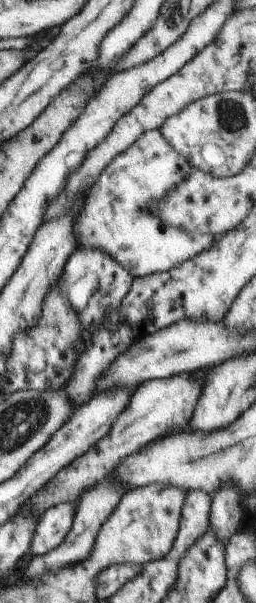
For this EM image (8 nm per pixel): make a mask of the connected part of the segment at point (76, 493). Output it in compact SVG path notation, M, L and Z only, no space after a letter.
M186 373L174 375L170 379L145 381L130 393L127 404L112 422L108 433L102 436L90 449L74 458L66 467L56 472L35 494L32 494L19 509L40 517L53 505L72 502L77 503L81 493L94 487L99 481L114 473L117 465L128 456L135 454L142 446L153 442L164 433L172 433L178 425L186 425L192 415L200 395L198 381L190 379Z

